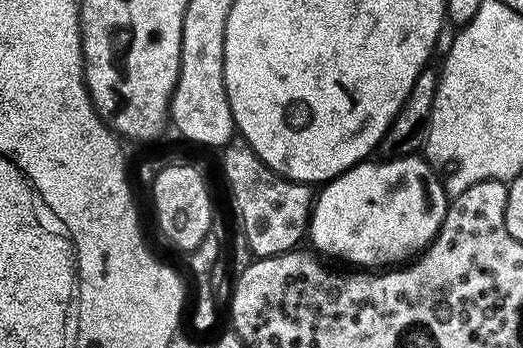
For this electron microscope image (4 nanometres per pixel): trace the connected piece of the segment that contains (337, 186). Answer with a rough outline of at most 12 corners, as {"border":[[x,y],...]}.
{"border":[[424,157],[360,162],[316,191],[326,259],[396,268],[451,201]]}

